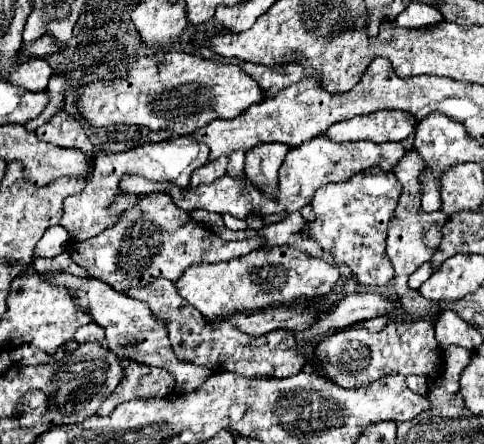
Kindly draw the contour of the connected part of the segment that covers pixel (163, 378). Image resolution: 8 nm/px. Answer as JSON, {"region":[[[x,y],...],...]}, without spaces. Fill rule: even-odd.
{"region":[[[120,360],[124,378],[116,390],[102,402],[98,416],[108,416],[120,402],[132,398],[164,398],[174,390],[174,376],[164,368],[144,366],[132,360]]]}

